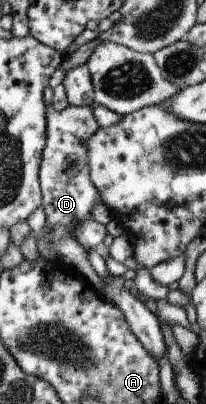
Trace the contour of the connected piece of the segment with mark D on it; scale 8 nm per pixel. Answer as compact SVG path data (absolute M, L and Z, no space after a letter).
M48 86L44 88L42 91L42 101L44 102L44 117L45 117L45 142L44 147L40 156L40 165L38 166L38 187L40 188L40 199L41 199L41 209L43 209L43 213L45 214L45 222L46 227L53 232L56 227L63 227L65 231L67 232L67 235L73 241L76 241L76 233L74 230L77 229L77 225L81 224L83 221L85 221L86 218L90 218L91 209L93 209L93 206L100 203L101 197L98 195L97 189L93 186L93 183L89 180L88 175L88 158L87 158L87 151L88 151L88 140L91 136L93 136L94 132L97 132L100 128L97 126L97 123L95 122L94 116L92 115L92 109L89 106L71 106L70 104L65 107L62 111L56 111L53 110L50 106L50 100L52 97L52 89L50 89Z

